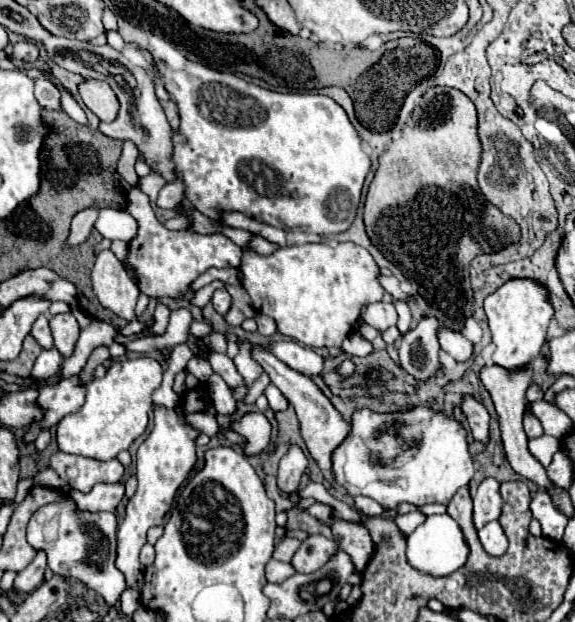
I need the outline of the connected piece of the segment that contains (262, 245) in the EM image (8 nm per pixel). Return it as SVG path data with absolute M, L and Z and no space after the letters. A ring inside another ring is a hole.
M255 236L255 238L251 238L249 240L249 244L247 244L247 248L249 250L253 250L255 254L271 254L271 252L275 252L277 250L277 246L275 244L271 244L271 242L267 242L265 238L261 238L261 236Z

